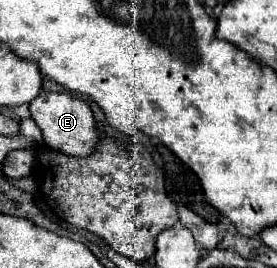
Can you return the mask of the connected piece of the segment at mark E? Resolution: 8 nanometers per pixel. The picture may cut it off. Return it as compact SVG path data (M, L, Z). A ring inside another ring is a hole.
M41 92L31 104L31 118L33 122L39 126L41 134L43 134L43 142L67 156L89 156L89 152L93 152L95 144L97 144L97 132L95 132L95 120L93 120L93 112L89 108L89 104L81 98L75 98L67 92Z

